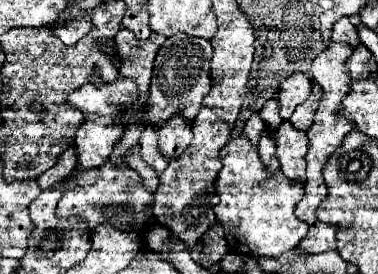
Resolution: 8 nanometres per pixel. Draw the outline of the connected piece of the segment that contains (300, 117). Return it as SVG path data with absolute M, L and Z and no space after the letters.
M312 84L312 94L310 94L310 98L306 98L306 102L298 104L296 110L294 110L294 114L290 116L290 122L294 124L294 128L298 128L298 130L302 130L302 132L308 132L308 130L310 130L310 126L312 126L312 122L314 122L312 114L316 112L316 108L318 108L318 104L320 104L320 98L322 98L320 86L318 86L318 84Z

